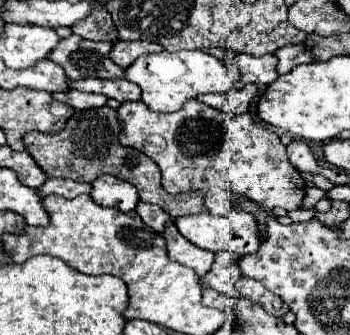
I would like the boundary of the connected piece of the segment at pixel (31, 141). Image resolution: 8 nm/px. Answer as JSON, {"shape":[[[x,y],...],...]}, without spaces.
{"shape":[[[100,106],[100,108],[92,108],[92,110],[74,112],[74,116],[66,122],[64,130],[58,134],[28,132],[28,134],[24,134],[24,144],[26,144],[28,154],[34,158],[34,162],[48,176],[70,178],[76,182],[94,182],[100,174],[112,174],[112,176],[132,182],[140,190],[142,202],[158,204],[172,218],[198,214],[204,210],[202,196],[198,196],[198,194],[178,194],[178,196],[168,194],[160,186],[158,166],[142,152],[138,152],[134,148],[122,148],[118,142],[118,134],[120,134],[120,124],[116,118],[116,110],[112,110],[108,106]]]}

